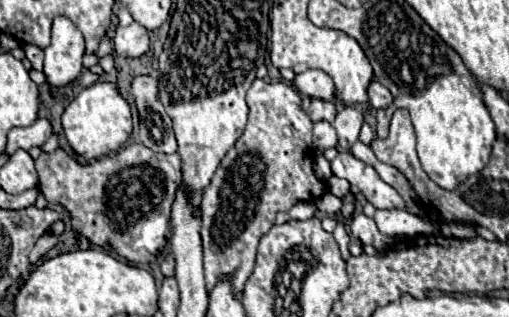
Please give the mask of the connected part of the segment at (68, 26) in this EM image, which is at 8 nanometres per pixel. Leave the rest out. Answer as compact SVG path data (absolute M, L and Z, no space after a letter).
M58 16L52 26L52 42L44 54L44 76L52 96L56 96L56 90L74 82L82 72L84 38L80 30L68 18Z

